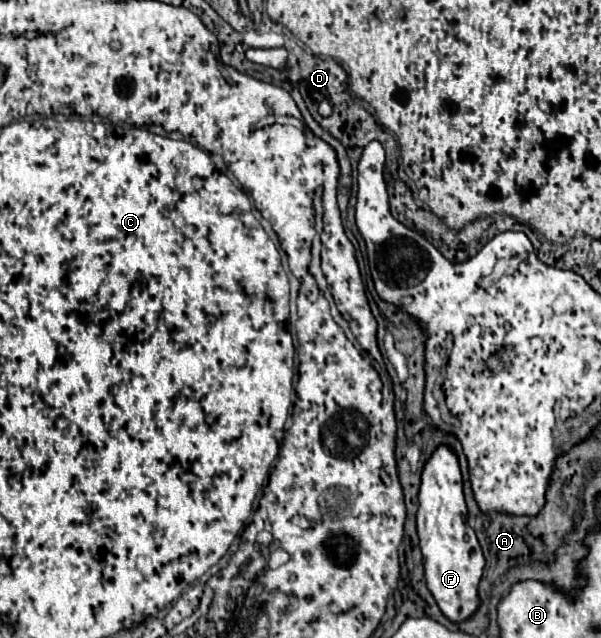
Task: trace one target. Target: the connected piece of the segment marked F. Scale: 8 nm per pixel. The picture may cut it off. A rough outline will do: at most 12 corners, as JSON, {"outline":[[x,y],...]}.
{"outline":[[439,446],[417,518],[427,588],[451,622],[479,610],[485,558],[459,460]]}

